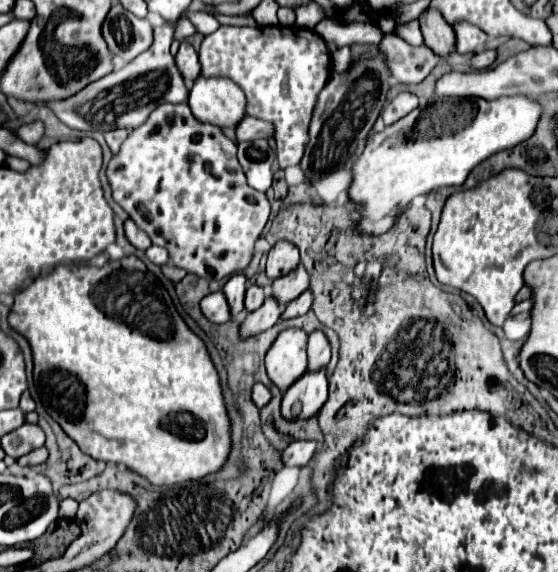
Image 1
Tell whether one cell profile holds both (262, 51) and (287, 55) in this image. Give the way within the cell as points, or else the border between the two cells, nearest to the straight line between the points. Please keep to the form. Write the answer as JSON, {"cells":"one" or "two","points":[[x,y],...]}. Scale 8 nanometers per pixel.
{"cells":"one","points":[[280,51]]}

